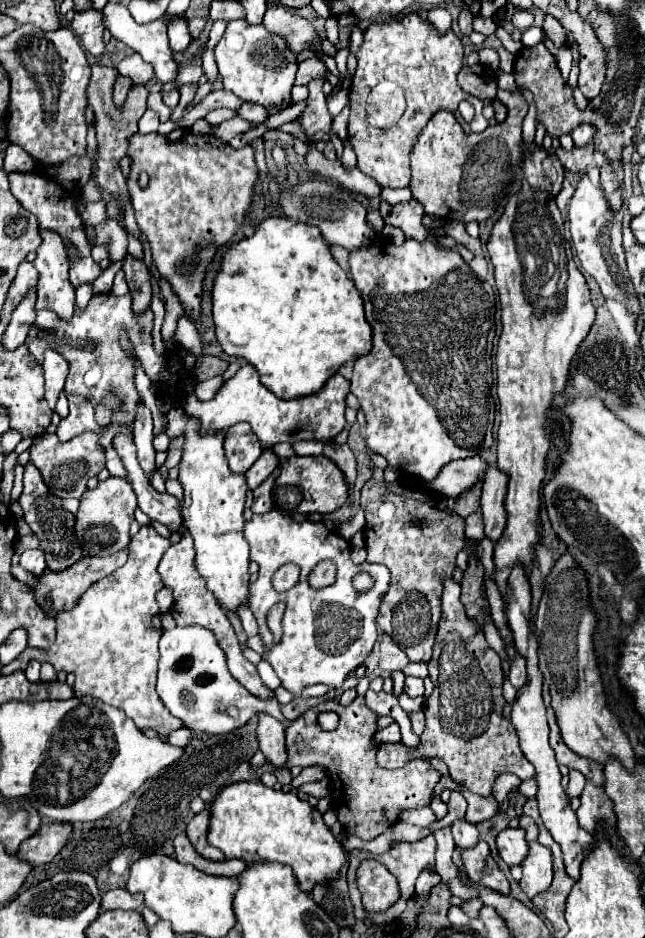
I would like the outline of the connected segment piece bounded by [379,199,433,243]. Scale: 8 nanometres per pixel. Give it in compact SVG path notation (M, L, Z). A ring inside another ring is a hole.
M411 199L409 203L403 203L403 205L389 205L389 203L381 201L379 211L387 225L399 227L405 233L405 237L411 237L417 243L425 243L433 235L429 231L429 227L423 225L421 215L425 215L425 211L423 211L423 205L419 205L419 201L415 201L415 199Z

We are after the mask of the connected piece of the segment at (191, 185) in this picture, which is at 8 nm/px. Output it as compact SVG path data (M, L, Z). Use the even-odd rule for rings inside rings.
M135 133L129 137L127 155L131 159L127 187L131 193L137 223L141 231L147 235L147 241L151 245L153 263L157 265L159 275L171 283L171 289L179 297L185 313L195 323L201 323L201 297L203 297L203 279L207 267L211 265L219 247L231 241L231 237L241 229L241 225L249 217L255 185L259 181L255 149L253 147L233 149L229 143L225 145L215 135L189 133L177 141L171 141L167 135L161 133L149 133L149 135ZM141 171L149 175L147 189L141 189L137 185L137 177Z

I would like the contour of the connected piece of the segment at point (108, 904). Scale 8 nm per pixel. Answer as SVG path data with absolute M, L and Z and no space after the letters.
M111 889L103 895L103 909L139 909L143 905L141 893L129 893L127 889Z

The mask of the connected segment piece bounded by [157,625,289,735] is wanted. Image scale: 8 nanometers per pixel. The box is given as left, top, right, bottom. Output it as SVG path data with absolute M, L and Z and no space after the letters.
M199 625L175 627L171 631L163 631L161 641L161 659L159 659L159 679L157 693L165 707L179 717L187 729L199 733L231 733L241 729L255 713L269 713L277 717L285 727L289 721L279 711L277 701L259 701L255 695L247 693L235 677L231 677L227 669L227 657L223 649L217 645L215 635Z

